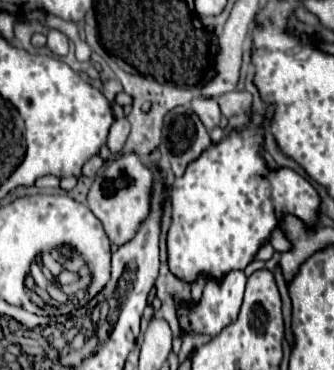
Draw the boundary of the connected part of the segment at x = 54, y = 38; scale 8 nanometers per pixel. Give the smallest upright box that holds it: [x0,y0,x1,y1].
[46,29,68,57]

